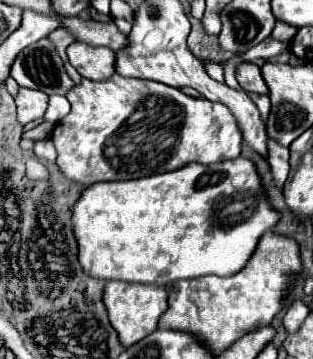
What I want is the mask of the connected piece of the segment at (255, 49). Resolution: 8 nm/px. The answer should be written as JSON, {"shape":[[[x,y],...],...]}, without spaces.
{"shape":[[[268,37],[261,43],[249,48],[243,53],[243,61],[251,62],[259,58],[269,58],[280,55],[289,51],[289,46],[286,43],[274,40]]]}

